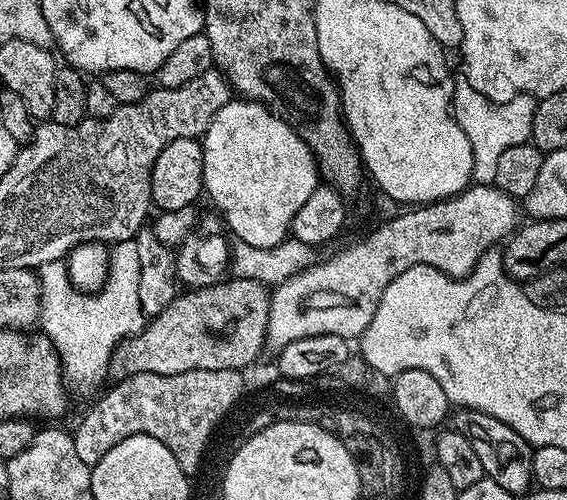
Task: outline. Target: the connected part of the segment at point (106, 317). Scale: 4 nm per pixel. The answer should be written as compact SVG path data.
M122 240L110 249L111 269L107 280L94 294L78 292L67 277L67 266L63 260L42 264L37 270L39 277L39 324L42 335L49 337L59 351L59 362L68 385L75 384L79 392L91 392L103 379L108 379L111 357L124 340L136 336L143 329L145 315L138 302L138 258L134 240Z

